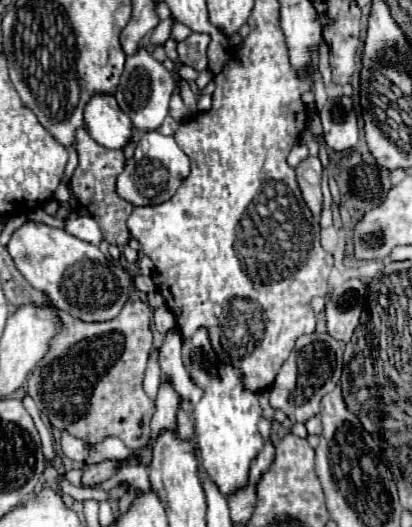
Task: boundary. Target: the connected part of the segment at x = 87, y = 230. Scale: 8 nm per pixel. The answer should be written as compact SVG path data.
M76 216L66 220L66 230L84 242L90 242L96 246L102 242L102 232L92 216Z

